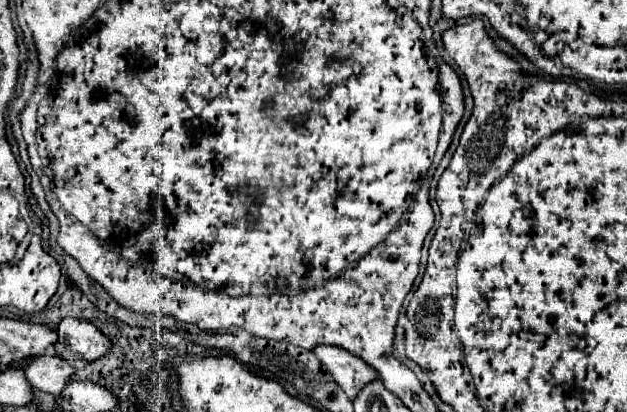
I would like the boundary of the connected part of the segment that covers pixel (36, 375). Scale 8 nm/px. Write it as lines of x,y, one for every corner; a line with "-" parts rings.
35,357
25,369
27,381
49,395
59,395
73,377
73,367
61,357

